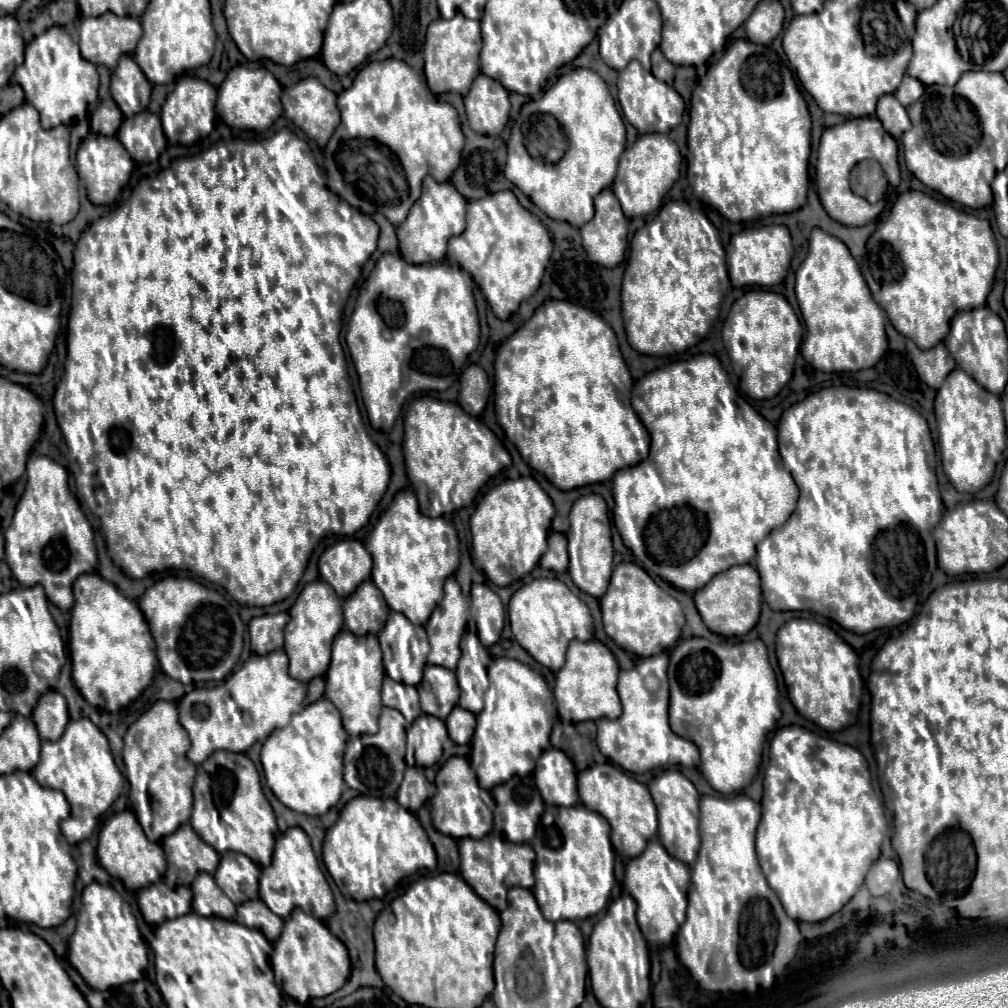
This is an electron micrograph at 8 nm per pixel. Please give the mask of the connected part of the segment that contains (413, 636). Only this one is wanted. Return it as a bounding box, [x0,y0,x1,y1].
[375,612,430,686]

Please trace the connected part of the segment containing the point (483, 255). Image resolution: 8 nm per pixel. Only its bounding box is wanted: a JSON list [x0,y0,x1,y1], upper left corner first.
[447,190,551,320]

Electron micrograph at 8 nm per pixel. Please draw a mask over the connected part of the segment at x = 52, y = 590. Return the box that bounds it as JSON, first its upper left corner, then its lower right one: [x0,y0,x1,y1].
[5,454,97,610]

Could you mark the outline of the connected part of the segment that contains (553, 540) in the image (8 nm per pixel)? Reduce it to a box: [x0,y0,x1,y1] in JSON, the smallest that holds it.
[541,532,569,572]

